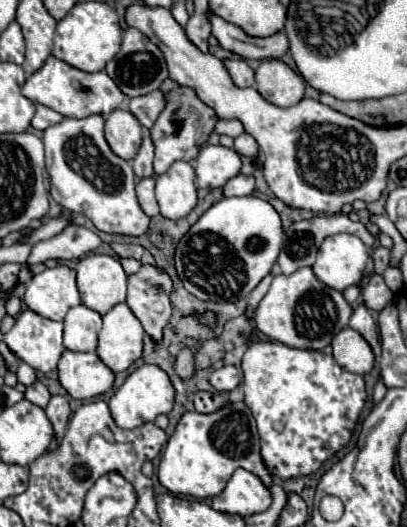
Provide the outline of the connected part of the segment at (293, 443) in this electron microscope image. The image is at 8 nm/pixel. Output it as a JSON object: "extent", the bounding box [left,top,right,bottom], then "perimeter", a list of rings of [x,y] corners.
{"extent":[242,330,368,480],"perimeter":[[[256,330],[250,332],[248,350],[242,356],[242,372],[244,404],[256,418],[262,460],[274,478],[288,480],[314,474],[350,442],[368,398],[360,374],[340,368],[324,352],[296,350],[280,342],[260,340]]]}

